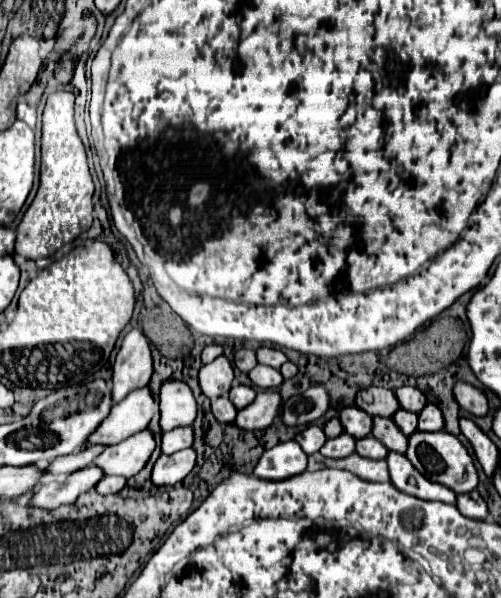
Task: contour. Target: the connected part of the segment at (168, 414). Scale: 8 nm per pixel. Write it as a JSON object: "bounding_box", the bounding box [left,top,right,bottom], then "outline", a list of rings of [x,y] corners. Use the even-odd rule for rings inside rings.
{"bounding_box":[159,380,197,432],"outline":[[[165,380],[159,388],[159,412],[159,426],[163,432],[177,426],[191,426],[197,414],[191,388],[181,380]]]}

